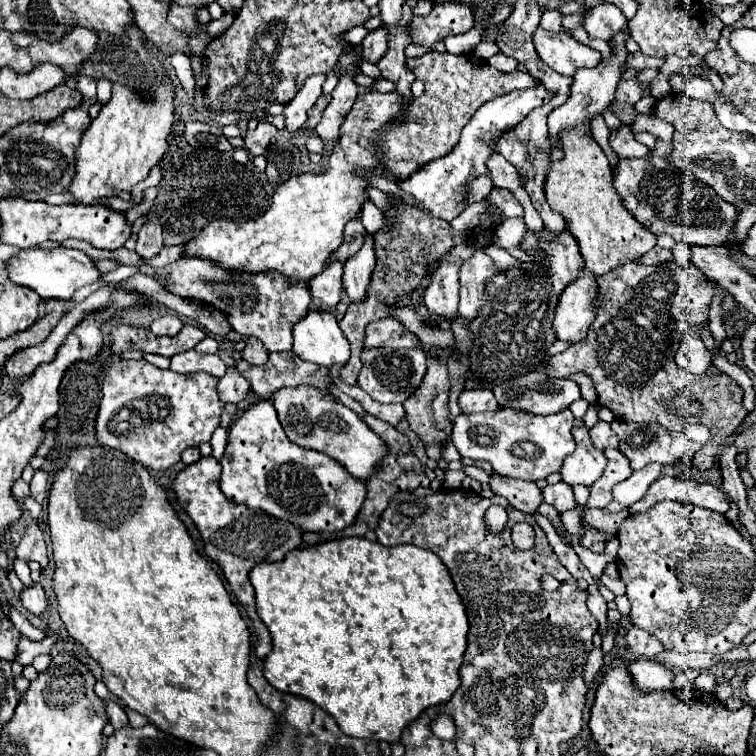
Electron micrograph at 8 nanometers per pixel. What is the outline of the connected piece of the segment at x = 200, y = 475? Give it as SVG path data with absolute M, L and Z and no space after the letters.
M202 456L198 462L188 464L184 470L178 472L174 478L172 486L176 492L176 498L180 506L188 512L192 522L196 524L198 532L202 534L204 540L204 554L212 558L224 572L234 596L240 600L244 610L248 612L254 632L258 634L258 646L256 646L256 656L266 658L266 654L272 650L272 638L260 616L256 614L256 596L254 588L248 580L248 572L260 564L260 562L276 562L282 560L290 550L298 548L302 542L302 530L296 528L290 522L278 520L266 512L252 510L244 504L234 504L222 496L218 488L220 480L220 462L214 456Z

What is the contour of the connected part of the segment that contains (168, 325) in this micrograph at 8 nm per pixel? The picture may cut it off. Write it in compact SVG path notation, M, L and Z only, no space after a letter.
M162 316L162 318L152 322L150 332L154 336L176 336L182 326L184 324L182 324L182 320L178 316Z

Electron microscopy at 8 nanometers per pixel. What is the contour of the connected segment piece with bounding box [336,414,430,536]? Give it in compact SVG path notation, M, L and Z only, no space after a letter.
M370 414L364 416L364 422L390 446L390 454L380 462L378 474L374 474L372 478L366 480L368 496L366 496L366 500L364 500L364 504L362 504L362 510L360 510L356 522L354 522L352 526L344 528L344 530L342 530L340 534L336 534L336 536L364 536L366 532L370 532L370 530L374 530L374 528L378 526L380 514L384 512L384 508L388 506L390 498L392 498L396 492L400 492L400 490L414 490L414 488L428 488L428 486L430 486L430 480L428 480L428 476L424 474L424 468L422 468L420 460L418 460L416 454L412 452L410 440L408 440L406 434L402 434L402 432L400 432L398 428L394 428L392 424L384 424L382 420L378 420L378 418L370 416Z

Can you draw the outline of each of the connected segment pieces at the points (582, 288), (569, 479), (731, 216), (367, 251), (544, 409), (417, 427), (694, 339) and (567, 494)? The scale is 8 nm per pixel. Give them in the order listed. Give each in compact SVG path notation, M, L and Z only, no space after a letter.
M580 276L560 294L554 318L556 340L578 344L588 336L588 326L594 318L592 300L598 296L596 276Z
M586 424L572 428L576 450L572 452L572 456L568 456L568 460L564 460L564 466L560 468L562 480L570 486L574 484L592 486L600 478L602 470L606 468L604 452L600 452L598 448L592 448L592 440L588 432L590 428Z
M656 144L650 158L624 160L616 168L614 186L624 206L652 234L668 234L676 242L690 246L720 246L734 230L738 208L724 202L716 192L702 190L698 180L666 162L672 144Z
M364 232L364 244L344 264L344 292L348 294L352 302L364 298L372 270L374 270L374 262L376 262L374 240L368 232Z
M538 368L536 372L528 372L528 376L518 376L516 380L506 380L504 384L498 384L492 392L500 406L510 406L516 410L532 412L532 414L554 414L554 412L568 408L574 400L580 398L580 388L576 382L566 380L566 378L552 378L542 368Z
M428 352L426 376L424 376L420 388L404 402L408 424L422 438L424 444L430 444L430 442L442 444L452 434L452 422L448 418L448 406L446 406L448 390L450 390L450 380L448 380L448 366L446 366L446 362L444 360L436 360L436 356L432 356Z
M688 332L682 336L680 340L680 348L676 354L676 362L692 372L692 374L704 374L710 364L712 364L712 352L706 348L706 344L702 342L698 332Z
M564 482L546 486L546 488L542 490L542 496L544 496L544 500L546 500L548 504L552 504L560 514L576 506L574 492L572 492L572 488L568 488Z

